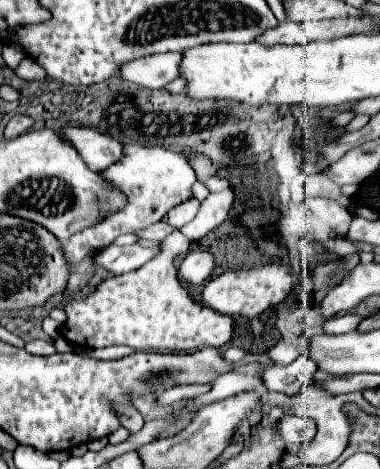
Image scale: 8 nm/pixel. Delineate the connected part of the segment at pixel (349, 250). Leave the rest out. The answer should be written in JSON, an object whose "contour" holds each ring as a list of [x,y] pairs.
{"contour":[[[346,237],[330,239],[326,245],[328,245],[330,251],[334,251],[334,253],[338,253],[338,255],[342,255],[342,257],[352,255],[352,253],[358,253],[358,247],[354,245],[354,241],[350,241],[350,239],[346,239]]]}

